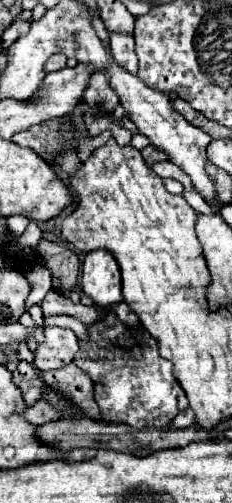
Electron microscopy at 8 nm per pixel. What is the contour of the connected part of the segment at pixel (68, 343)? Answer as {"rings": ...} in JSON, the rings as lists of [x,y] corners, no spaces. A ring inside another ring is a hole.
{"rings":[[[45,326],[45,344],[37,346],[35,364],[39,370],[57,370],[67,366],[79,350],[77,336],[67,328]]]}

